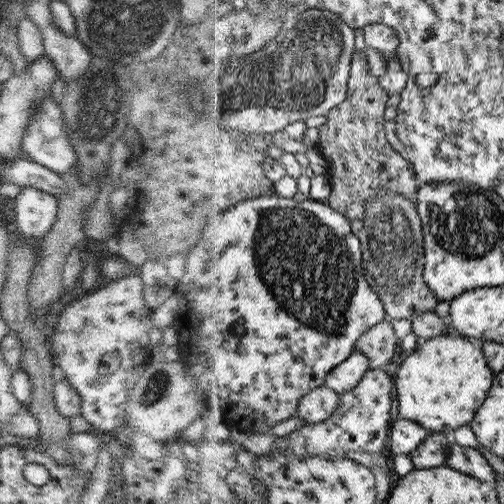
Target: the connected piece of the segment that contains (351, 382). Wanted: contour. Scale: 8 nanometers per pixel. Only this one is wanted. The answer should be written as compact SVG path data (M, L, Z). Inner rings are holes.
M356 350L344 363L337 366L327 379L327 385L340 394L354 390L370 370L370 357Z

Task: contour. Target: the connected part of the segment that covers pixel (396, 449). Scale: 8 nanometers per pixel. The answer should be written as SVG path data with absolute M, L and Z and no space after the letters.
M399 418L393 424L389 440L388 454L395 457L400 454L409 454L422 446L422 443L431 435L431 431L419 422Z

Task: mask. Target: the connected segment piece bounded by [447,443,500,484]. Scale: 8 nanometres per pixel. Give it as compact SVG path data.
M458 443L451 444L447 465L490 484L496 484L500 478L500 475L492 469L490 463L478 449L460 446Z

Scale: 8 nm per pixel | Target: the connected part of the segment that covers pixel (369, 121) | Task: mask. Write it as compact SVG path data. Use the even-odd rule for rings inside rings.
M365 49L358 51L356 56L353 60L353 70L352 70L352 76L349 80L349 98L345 100L344 103L339 104L336 108L333 108L332 111L330 111L327 114L327 121L325 124L323 124L319 130L320 130L320 138L317 147L320 148L322 154L326 158L326 160L329 162L328 166L328 174L331 176L331 181L333 184L333 193L331 198L327 201L329 206L332 206L332 208L337 209L338 211L342 212L348 219L352 220L364 220L367 216L368 212L368 201L372 201L372 199L375 199L376 197L384 197L384 195L388 195L391 192L393 192L394 195L406 195L408 199L418 202L419 201L419 192L420 189L423 187L423 182L419 179L419 176L417 175L417 172L413 168L414 164L409 160L409 157L406 155L403 155L401 152L398 152L394 145L390 142L387 130L386 130L386 121L383 120L386 118L386 108L388 108L388 100L390 100L390 95L386 90L382 89L382 86L380 86L380 77L374 76L371 73L370 70L370 63L367 57L367 52Z

